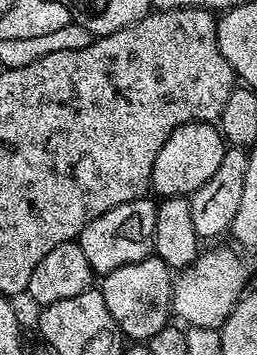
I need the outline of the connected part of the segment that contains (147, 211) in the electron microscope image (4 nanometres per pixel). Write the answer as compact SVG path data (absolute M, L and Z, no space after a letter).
M150 198L123 202L120 206L112 206L108 214L100 214L79 234L76 243L84 250L84 258L88 258L91 273L105 274L120 266L128 266L128 262L140 262L152 255L154 235L156 234L156 204Z

